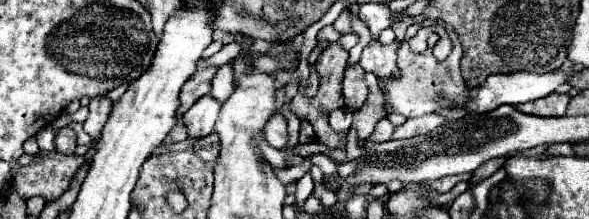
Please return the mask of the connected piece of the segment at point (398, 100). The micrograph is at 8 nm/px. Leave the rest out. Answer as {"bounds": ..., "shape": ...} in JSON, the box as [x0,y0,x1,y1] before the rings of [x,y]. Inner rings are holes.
{"bounds":[384,20,468,118],"shape":[[[424,20],[420,24],[412,24],[408,30],[406,30],[406,36],[402,40],[402,46],[397,52],[397,64],[401,68],[402,74],[396,80],[386,80],[386,90],[384,90],[384,100],[386,100],[386,110],[392,110],[392,112],[398,112],[406,118],[412,118],[412,116],[424,116],[424,114],[430,114],[438,108],[450,108],[452,104],[464,104],[468,100],[468,88],[464,86],[464,80],[462,80],[462,74],[460,74],[460,58],[462,58],[462,46],[458,42],[458,36],[454,34],[454,30],[446,24],[446,22],[440,22],[440,20]],[[420,28],[434,28],[430,34],[428,34],[428,50],[422,52],[422,54],[414,54],[408,46],[408,40],[420,30]],[[438,28],[444,28],[446,34],[450,36],[452,40],[452,52],[446,56],[446,60],[438,62],[432,54],[432,48],[438,44],[440,40],[440,34],[438,34]]]}

